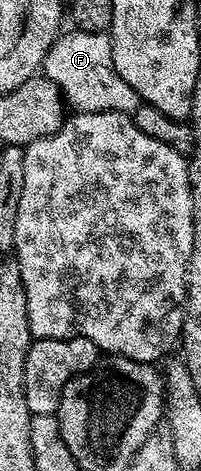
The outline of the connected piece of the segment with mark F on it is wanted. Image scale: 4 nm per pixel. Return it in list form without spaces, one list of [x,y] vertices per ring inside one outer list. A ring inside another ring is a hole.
[[[73,30],[72,35],[61,34],[56,44],[48,50],[42,68],[43,78],[50,80],[60,90],[61,96],[69,104],[76,106],[80,113],[89,111],[118,111],[134,113],[142,100],[114,69],[112,40],[107,34],[95,31]],[[72,102],[72,103],[71,103]]]

